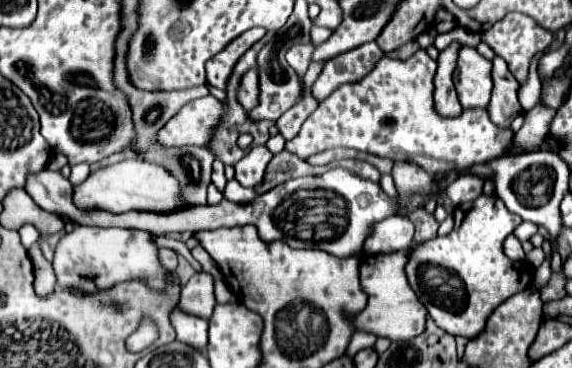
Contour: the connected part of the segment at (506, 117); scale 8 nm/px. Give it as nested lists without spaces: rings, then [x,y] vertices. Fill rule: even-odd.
[[[499,56],[493,58],[493,92],[487,106],[489,118],[499,128],[509,128],[509,124],[523,112],[517,100],[519,82],[507,68],[507,62]]]

